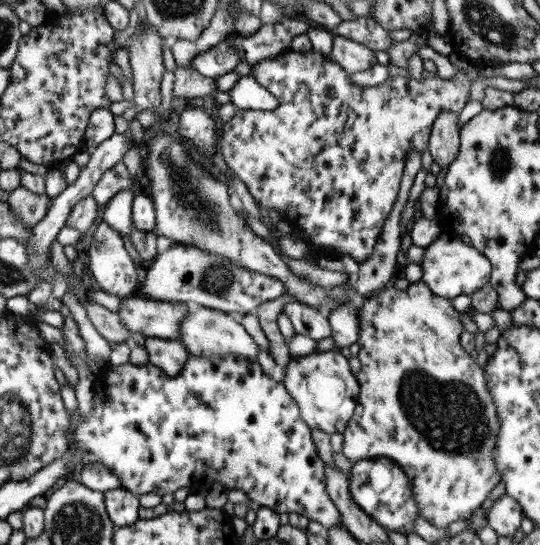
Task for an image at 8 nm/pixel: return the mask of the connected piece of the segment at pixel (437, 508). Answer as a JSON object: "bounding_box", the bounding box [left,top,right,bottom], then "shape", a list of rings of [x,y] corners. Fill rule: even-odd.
{"bounding_box":[340,281,500,528],"shape":[[[420,281],[409,284],[405,290],[397,290],[392,285],[388,285],[381,289],[379,294],[375,293],[364,299],[358,308],[358,339],[356,340],[357,346],[360,348],[356,356],[360,362],[360,369],[355,376],[359,385],[359,392],[355,412],[342,432],[340,451],[352,463],[375,456],[383,456],[400,466],[408,478],[411,498],[416,504],[418,514],[435,528],[446,528],[450,522],[469,518],[471,513],[481,506],[491,489],[500,482],[500,474],[497,472],[496,460],[494,459],[494,448],[496,448],[499,432],[496,408],[493,404],[493,397],[486,389],[483,368],[473,361],[469,353],[461,348],[459,337],[464,331],[460,319],[461,313],[453,309],[451,299],[441,298],[441,296],[431,293],[429,288]]]}

